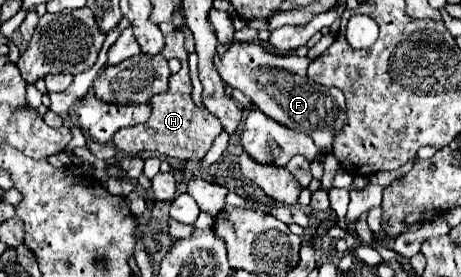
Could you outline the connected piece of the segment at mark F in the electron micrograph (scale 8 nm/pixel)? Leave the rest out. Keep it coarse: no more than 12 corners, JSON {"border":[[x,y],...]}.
{"border":[[232,43],[226,85],[332,153],[344,95],[306,75],[308,57]]}

